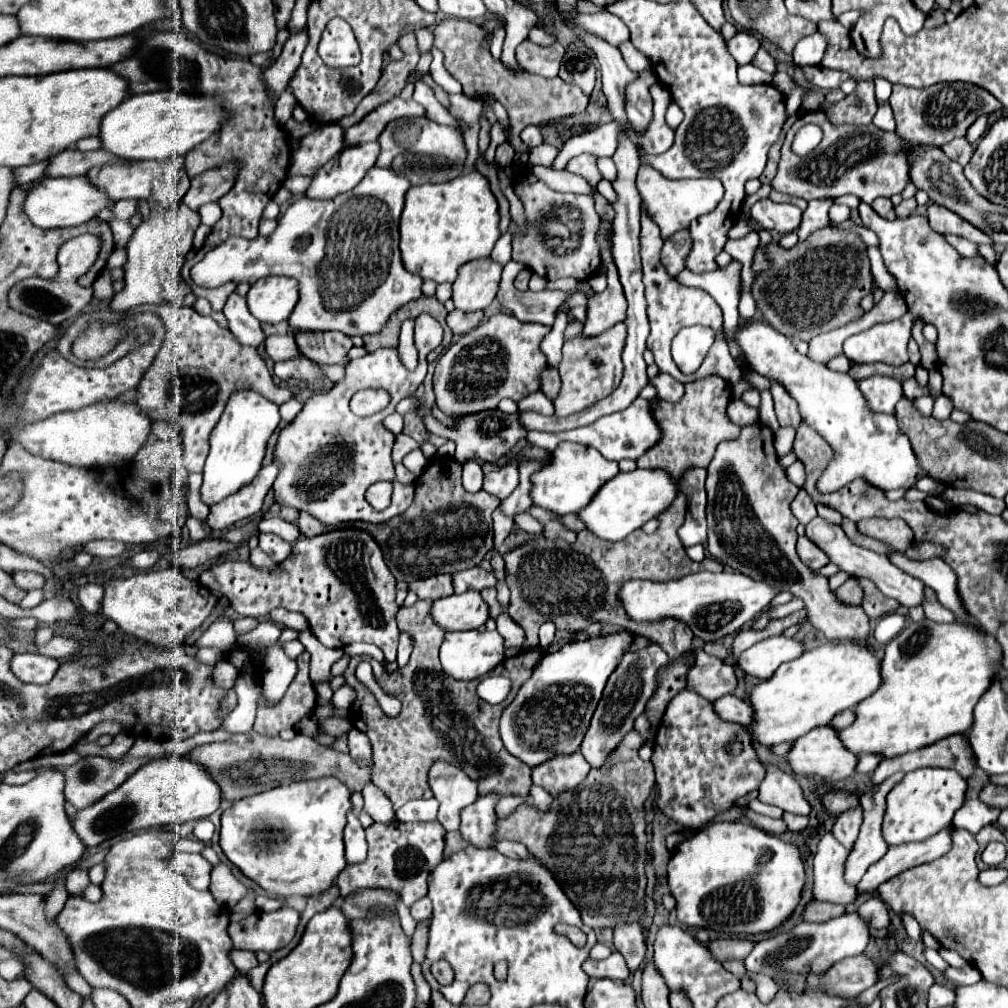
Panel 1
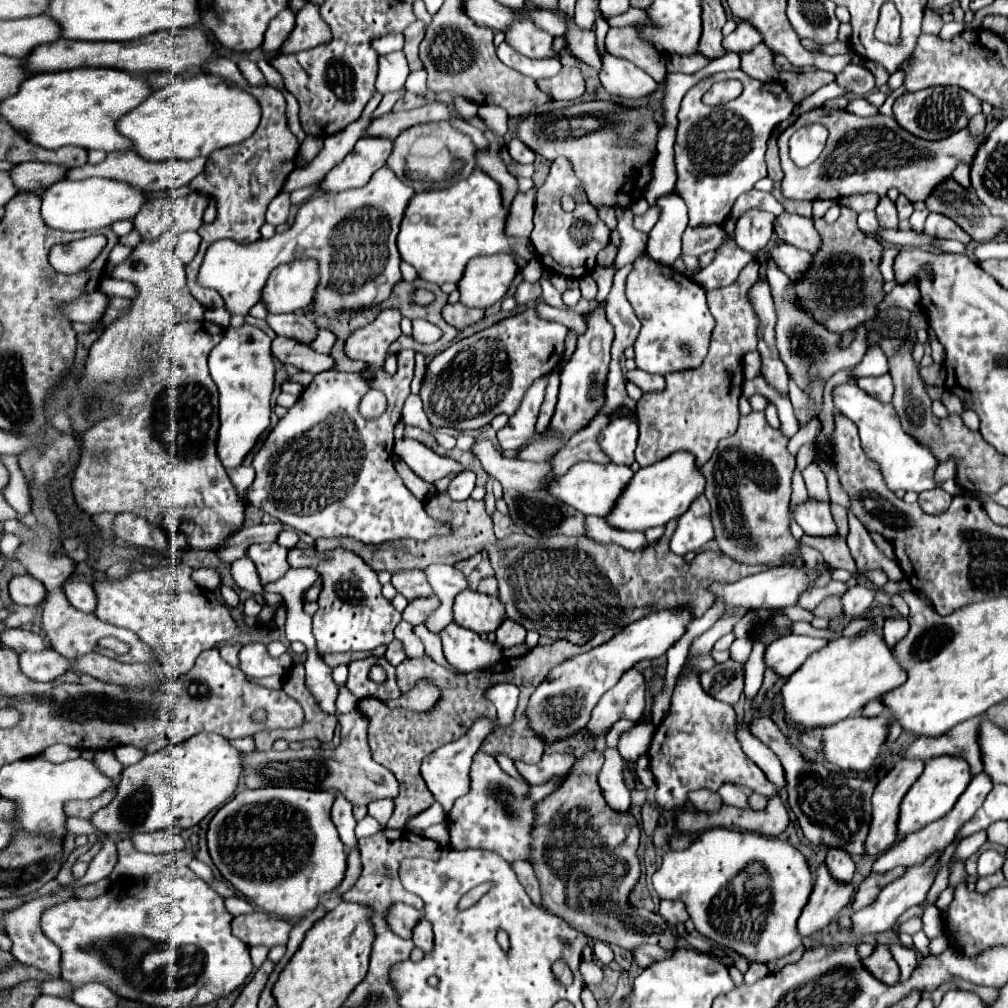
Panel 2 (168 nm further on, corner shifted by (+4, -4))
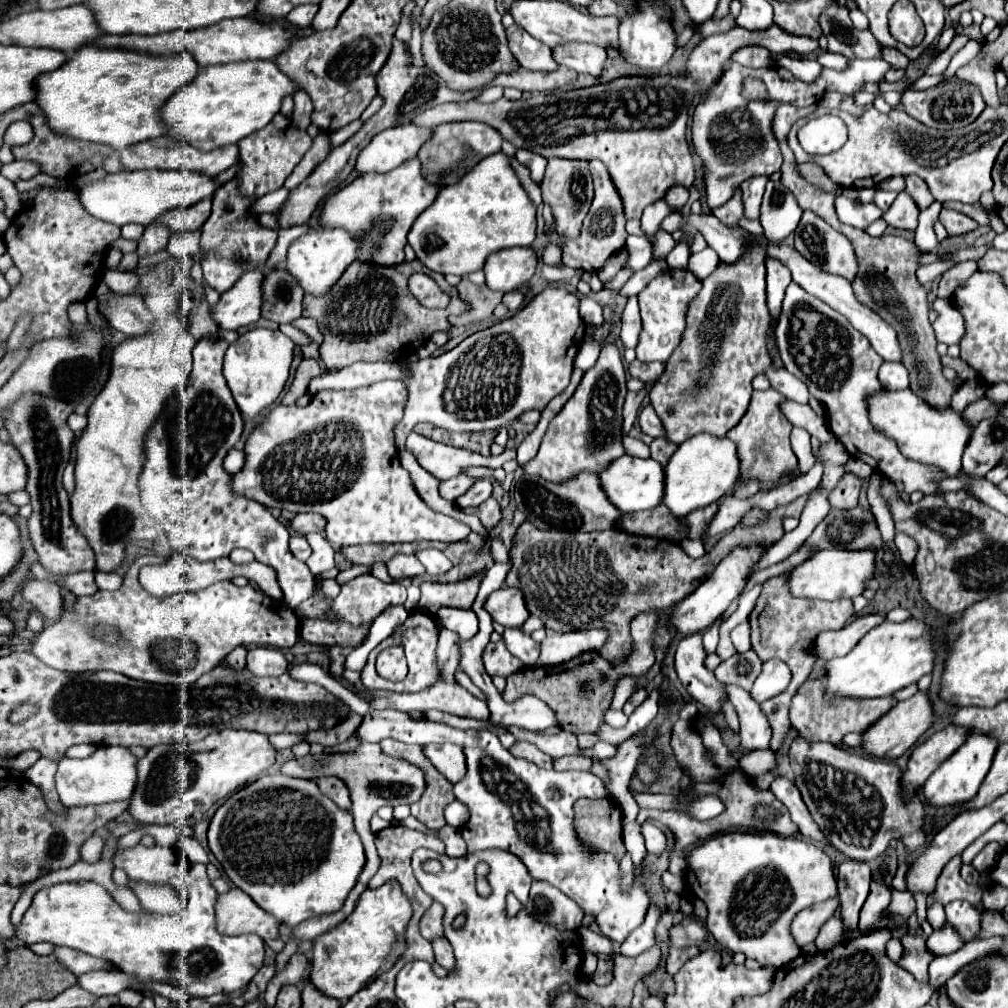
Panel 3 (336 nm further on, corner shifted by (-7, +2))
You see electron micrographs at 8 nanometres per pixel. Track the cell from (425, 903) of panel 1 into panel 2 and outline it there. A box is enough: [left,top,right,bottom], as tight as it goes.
[412,917,434,953]

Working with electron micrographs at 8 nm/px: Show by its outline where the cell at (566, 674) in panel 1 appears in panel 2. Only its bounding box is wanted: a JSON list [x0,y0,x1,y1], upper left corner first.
[526,609,690,745]

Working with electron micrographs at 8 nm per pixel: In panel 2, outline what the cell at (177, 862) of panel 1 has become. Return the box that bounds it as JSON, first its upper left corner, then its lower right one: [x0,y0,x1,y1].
[110,839,174,879]

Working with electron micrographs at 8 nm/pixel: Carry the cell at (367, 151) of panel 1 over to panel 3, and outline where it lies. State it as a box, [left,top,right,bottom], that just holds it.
[355,123,433,173]

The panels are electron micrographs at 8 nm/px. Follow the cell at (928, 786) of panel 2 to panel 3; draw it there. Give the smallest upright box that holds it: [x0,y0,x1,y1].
[923,733,999,807]

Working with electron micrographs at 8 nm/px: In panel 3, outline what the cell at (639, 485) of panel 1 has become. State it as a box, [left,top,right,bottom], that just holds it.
[663,435,741,517]

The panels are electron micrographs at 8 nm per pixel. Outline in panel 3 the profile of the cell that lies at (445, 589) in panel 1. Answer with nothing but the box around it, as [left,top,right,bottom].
[387,555,425,579]

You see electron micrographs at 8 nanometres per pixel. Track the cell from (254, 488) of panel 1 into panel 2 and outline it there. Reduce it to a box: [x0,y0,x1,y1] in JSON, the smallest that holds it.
[228,459,254,507]

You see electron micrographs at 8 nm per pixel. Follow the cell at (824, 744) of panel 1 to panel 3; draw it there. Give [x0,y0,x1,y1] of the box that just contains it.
[863,691,933,759]

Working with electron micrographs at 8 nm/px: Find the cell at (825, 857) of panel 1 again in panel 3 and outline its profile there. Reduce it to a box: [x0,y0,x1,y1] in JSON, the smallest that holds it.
[791,899,839,949]

